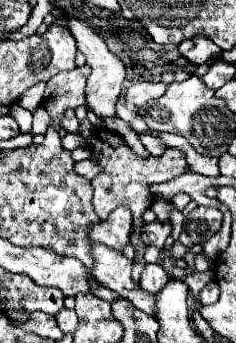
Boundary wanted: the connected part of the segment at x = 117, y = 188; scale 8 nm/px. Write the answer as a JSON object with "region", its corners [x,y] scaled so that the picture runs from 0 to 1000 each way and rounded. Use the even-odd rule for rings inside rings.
{"region":[[[449,373],[398,379],[390,397],[364,408],[373,431],[390,443],[381,466],[398,466],[407,478],[424,478],[432,501],[390,525],[390,548],[398,548],[398,577],[390,577],[390,601],[398,618],[424,630],[424,641],[449,641],[458,624],[475,612],[492,612],[500,601],[534,601],[559,612],[559,717],[568,717],[576,767],[564,770],[559,810],[572,822],[593,819],[593,793],[610,776],[610,729],[619,711],[602,706],[602,665],[610,665],[610,641],[602,624],[644,601],[644,577],[661,583],[661,571],[644,566],[636,542],[669,536],[669,531],[712,531],[780,501],[805,496],[788,455],[771,437],[754,431],[703,431],[686,455],[585,455],[559,443],[559,431],[534,420],[525,397],[508,391],[475,391]]]}

